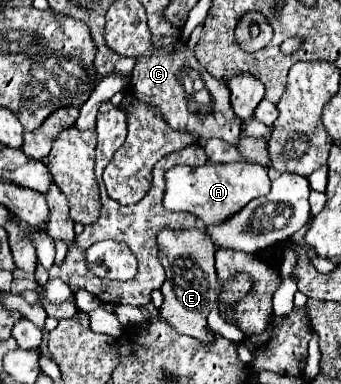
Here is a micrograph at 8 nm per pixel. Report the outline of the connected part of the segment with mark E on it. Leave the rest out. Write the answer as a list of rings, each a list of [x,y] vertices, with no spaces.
[[[164,227],[158,231],[158,259],[166,271],[164,305],[158,311],[158,317],[170,321],[170,325],[178,333],[190,335],[202,343],[210,343],[214,337],[218,337],[218,333],[210,331],[206,323],[206,317],[216,307],[218,299],[214,251],[214,243],[206,235],[204,227],[192,227],[182,231]]]

